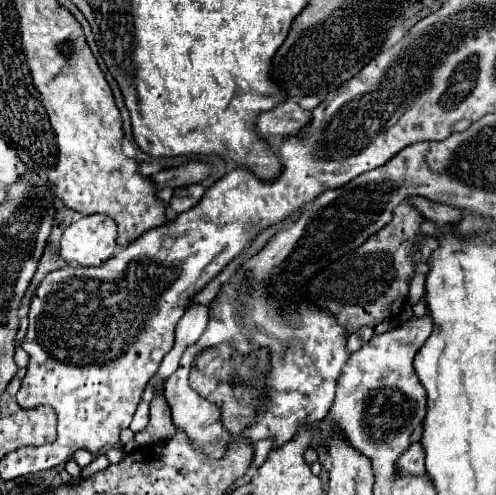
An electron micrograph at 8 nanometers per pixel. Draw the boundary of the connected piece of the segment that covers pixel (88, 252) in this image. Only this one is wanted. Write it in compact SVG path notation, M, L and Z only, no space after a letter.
M104 214L82 216L62 236L60 256L80 266L100 266L116 254L116 224Z

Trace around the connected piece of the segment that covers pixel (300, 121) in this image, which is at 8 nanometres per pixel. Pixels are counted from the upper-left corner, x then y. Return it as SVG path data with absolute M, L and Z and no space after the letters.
M288 98L270 112L262 112L256 118L256 132L260 138L276 138L282 140L284 136L298 134L302 126L310 120L310 112L302 110L296 100Z

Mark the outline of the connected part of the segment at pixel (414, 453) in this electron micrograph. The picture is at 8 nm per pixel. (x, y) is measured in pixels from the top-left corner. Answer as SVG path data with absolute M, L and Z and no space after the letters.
M420 442L412 444L398 460L398 472L404 476L422 476L424 474L424 450Z

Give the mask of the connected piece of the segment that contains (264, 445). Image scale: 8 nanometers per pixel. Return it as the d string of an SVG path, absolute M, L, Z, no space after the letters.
M260 440L260 442L256 442L254 444L254 462L252 462L252 466L258 468L266 460L266 456L270 454L272 446L274 446L272 440Z

